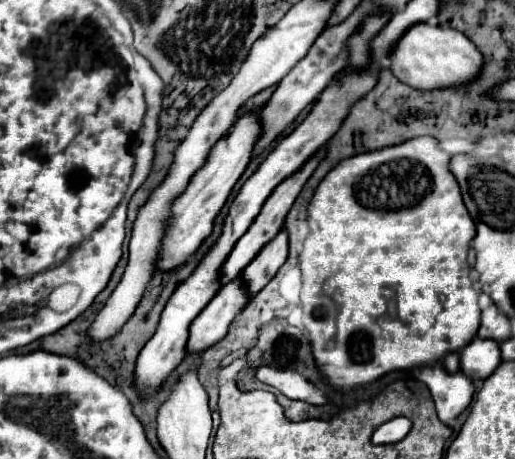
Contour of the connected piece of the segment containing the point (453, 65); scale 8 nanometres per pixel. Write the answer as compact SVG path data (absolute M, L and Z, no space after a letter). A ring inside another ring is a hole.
M419 22L403 34L395 46L391 48L391 54L387 56L391 72L409 86L415 86L417 90L433 90L433 88L447 88L447 86L459 86L469 80L473 80L483 64L483 56L473 46L473 42L463 36L457 30L451 28L439 28L429 26L427 22Z

